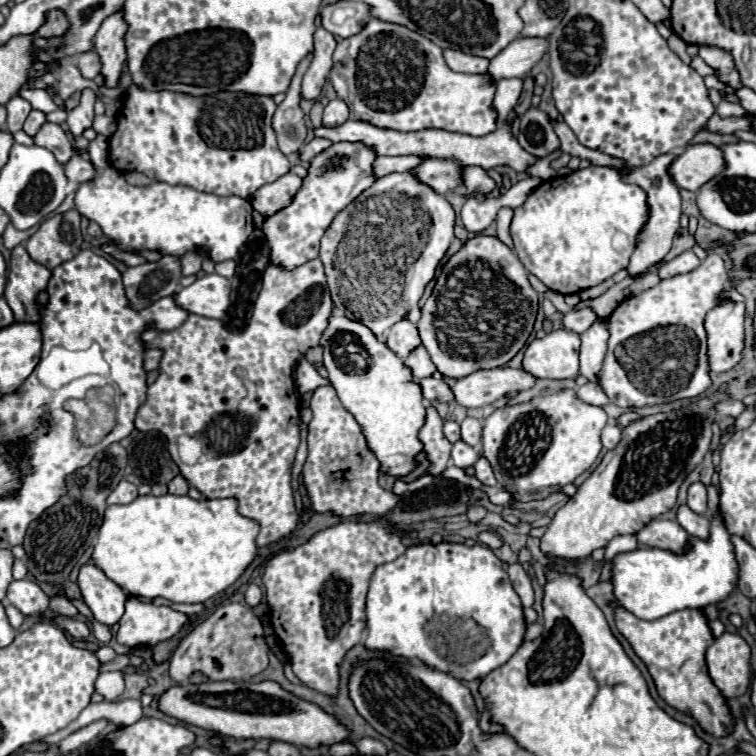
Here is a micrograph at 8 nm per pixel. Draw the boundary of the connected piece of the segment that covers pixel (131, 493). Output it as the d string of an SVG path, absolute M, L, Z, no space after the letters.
M121 480L119 486L109 494L107 504L129 504L135 498L137 498L137 486L127 480Z

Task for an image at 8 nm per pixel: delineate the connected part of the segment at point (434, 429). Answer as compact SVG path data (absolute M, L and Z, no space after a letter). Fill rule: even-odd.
M427 406L427 424L425 428L421 428L421 442L425 444L425 454L431 460L429 474L441 478L441 472L449 462L451 442L443 436L443 420L433 406Z

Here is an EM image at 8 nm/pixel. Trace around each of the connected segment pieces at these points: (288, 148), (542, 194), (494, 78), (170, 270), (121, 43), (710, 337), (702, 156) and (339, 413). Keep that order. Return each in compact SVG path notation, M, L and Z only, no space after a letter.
M311 54L301 60L301 64L297 66L297 72L291 80L291 86L287 90L285 100L277 106L277 110L273 114L273 130L275 130L277 142L279 142L279 150L285 156L295 154L307 136L303 112L299 108L299 94L301 94L301 80L303 80L303 74L309 66L309 60L311 60Z
M589 166L537 186L523 206L515 208L511 236L519 260L531 274L549 290L575 294L627 268L645 212L645 192L639 186L623 182L611 168Z
M515 38L491 60L487 74L491 82L499 82L503 78L525 78L547 50L547 38Z
M163 254L157 262L145 262L127 268L123 284L133 308L141 310L153 300L171 296L181 290L181 258Z
M117 10L103 20L101 28L95 34L95 50L103 62L101 74L105 76L105 84L109 88L117 84L123 70L123 62L127 60L127 52L125 52L127 28L129 24L123 20L123 12Z
M723 302L707 312L703 324L707 332L707 356L711 372L731 370L741 360L743 320L743 302Z
M713 144L687 146L683 154L677 156L669 174L677 180L679 188L697 192L705 182L715 178L725 170L725 158L721 148Z
M331 386L313 390L311 396L313 420L309 422L309 454L303 466L303 480L311 498L313 510L333 510L339 516L351 516L361 512L387 514L399 496L383 490L377 484L379 464L373 452L365 444L365 436L355 418L341 406L337 392Z

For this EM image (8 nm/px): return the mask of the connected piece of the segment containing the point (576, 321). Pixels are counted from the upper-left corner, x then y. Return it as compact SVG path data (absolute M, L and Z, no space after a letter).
M589 308L585 310L571 310L563 316L563 326L571 332L577 332L577 334L583 334L593 322L597 320L597 314Z

